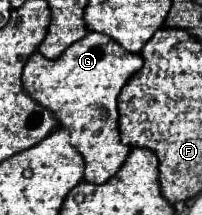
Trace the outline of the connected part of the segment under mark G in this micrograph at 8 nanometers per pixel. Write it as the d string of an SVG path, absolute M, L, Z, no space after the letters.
M87 32L85 38L77 40L71 48L67 48L59 58L49 60L41 56L39 52L33 52L31 58L25 64L23 70L23 86L29 90L29 94L39 100L45 108L57 114L59 124L65 126L71 132L71 144L81 152L85 160L85 180L93 184L103 184L107 182L127 160L131 146L123 144L119 138L119 114L117 114L117 96L125 82L143 66L143 60L139 54L131 54L123 50L115 40L107 38L105 34L99 32Z

